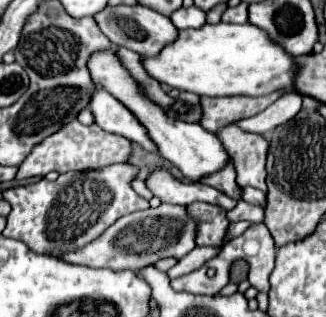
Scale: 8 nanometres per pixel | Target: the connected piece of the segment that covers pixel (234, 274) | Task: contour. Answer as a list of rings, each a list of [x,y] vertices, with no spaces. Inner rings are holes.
[[[234,261],[232,267],[230,267],[230,281],[234,281],[234,283],[244,281],[248,277],[248,269],[250,267],[248,267],[246,261]]]

